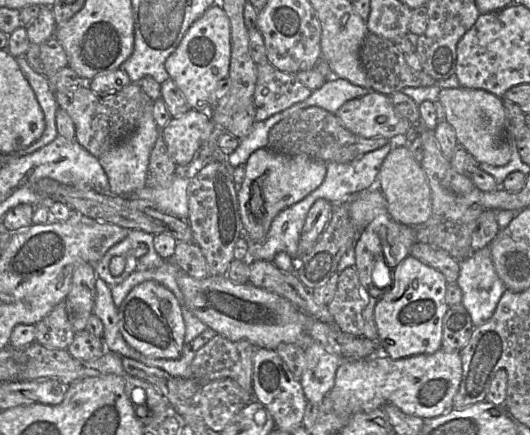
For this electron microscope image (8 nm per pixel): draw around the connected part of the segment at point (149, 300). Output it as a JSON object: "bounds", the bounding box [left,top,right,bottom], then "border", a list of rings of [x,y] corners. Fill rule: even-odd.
{"bounds":[118,280,186,359],"border":[[[154,280],[136,285],[118,307],[118,326],[124,340],[139,353],[154,359],[178,359],[185,346],[186,327],[175,295]]]}

